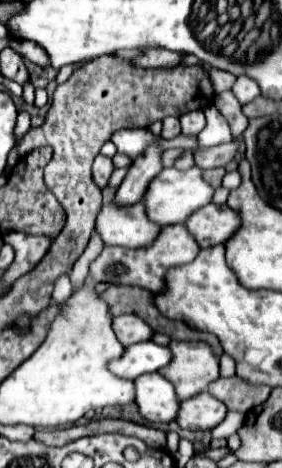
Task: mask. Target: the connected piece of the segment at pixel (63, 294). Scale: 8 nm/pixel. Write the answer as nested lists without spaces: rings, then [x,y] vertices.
[[[63,274],[55,280],[55,290],[53,290],[53,302],[55,304],[61,304],[69,294],[71,294],[71,282],[69,282],[69,276]]]

